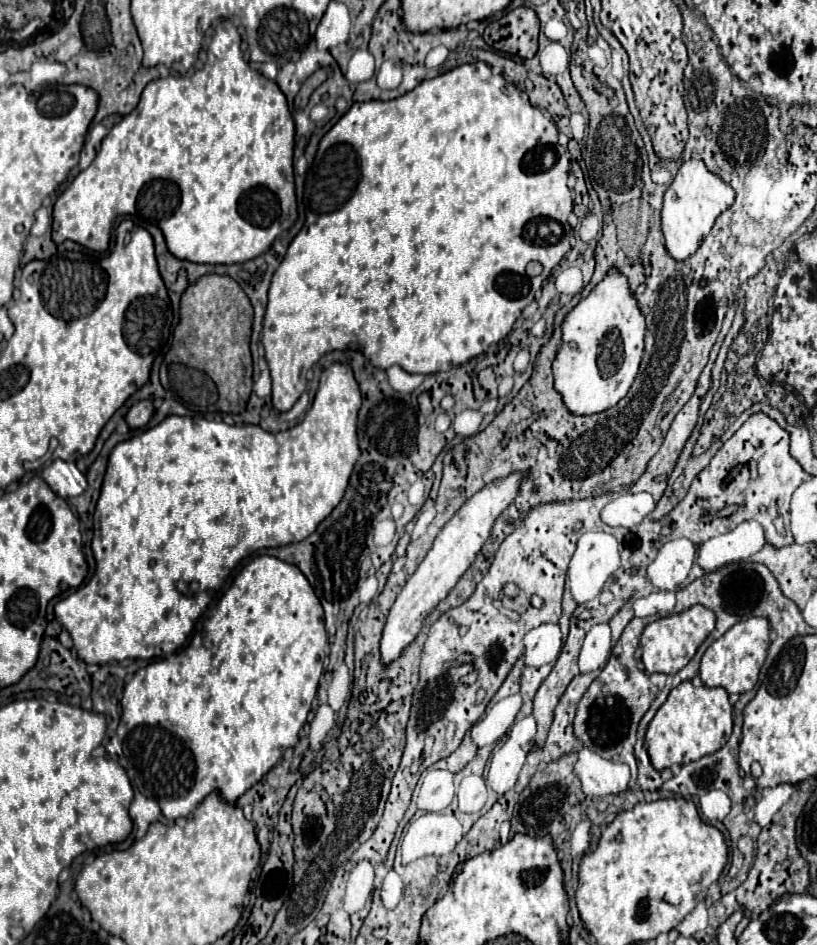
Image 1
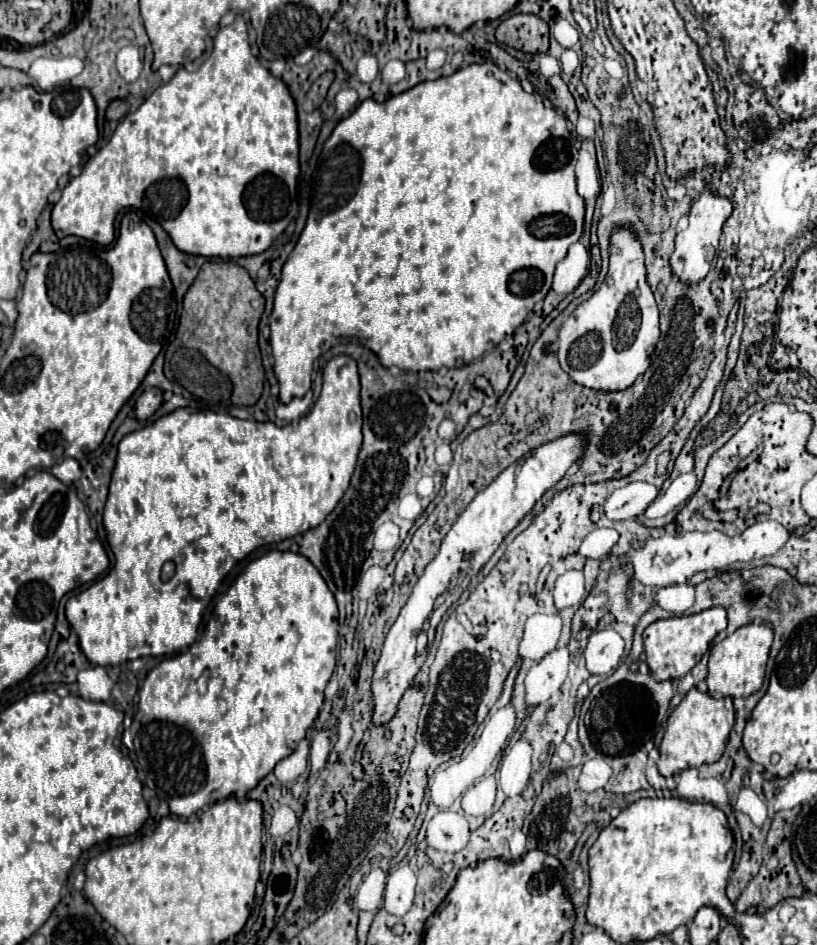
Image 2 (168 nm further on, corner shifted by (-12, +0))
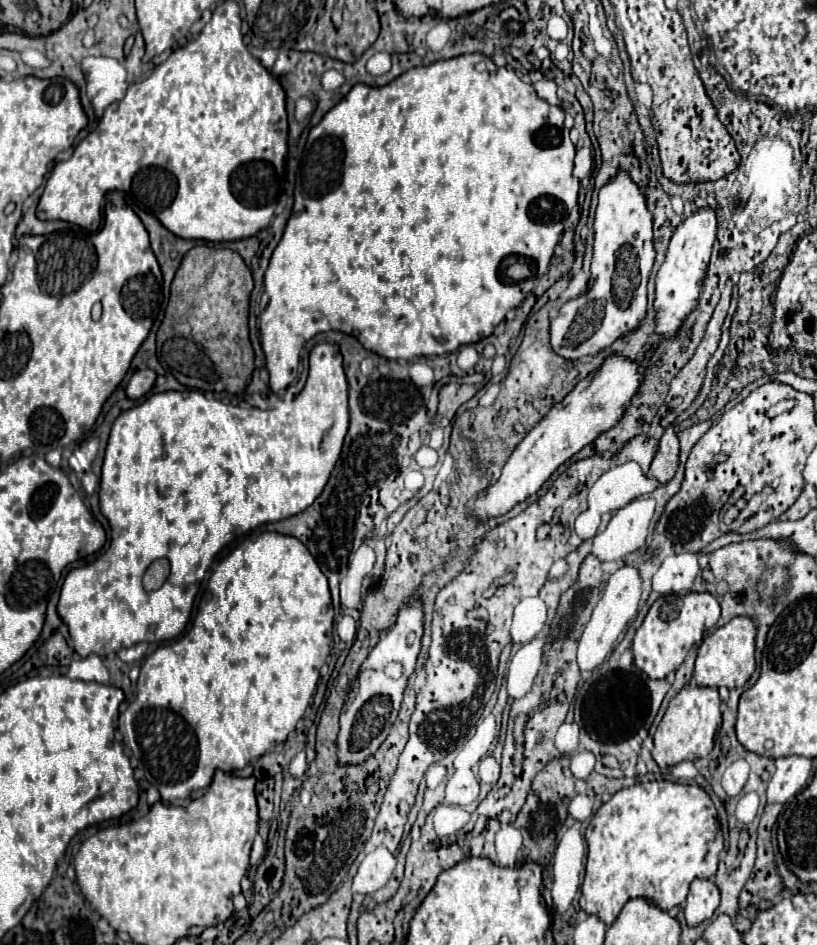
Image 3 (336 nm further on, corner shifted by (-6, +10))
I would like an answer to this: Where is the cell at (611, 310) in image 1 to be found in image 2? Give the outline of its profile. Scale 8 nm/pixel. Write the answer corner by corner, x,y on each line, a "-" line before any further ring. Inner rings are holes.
619,227
611,235
609,273
605,281
559,329
559,363
579,385
599,391
621,391
645,373
657,339
659,309
645,277
641,243
637,243
637,235
629,227

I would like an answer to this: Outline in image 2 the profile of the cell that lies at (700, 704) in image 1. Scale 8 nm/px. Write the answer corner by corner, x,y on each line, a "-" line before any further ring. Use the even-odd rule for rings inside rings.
691,689
681,705
671,713
667,721
667,731
661,741
661,757
657,761
657,767
663,777
671,777
683,769
689,767
701,767
705,763
715,763
725,751
725,745
729,741
729,733
735,723
735,709
731,697
715,699
709,693

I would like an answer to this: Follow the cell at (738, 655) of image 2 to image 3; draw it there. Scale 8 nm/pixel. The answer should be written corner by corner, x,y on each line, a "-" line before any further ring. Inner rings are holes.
733,617
727,625
715,629
699,647
693,679
699,687
743,687
755,671
755,633
751,617

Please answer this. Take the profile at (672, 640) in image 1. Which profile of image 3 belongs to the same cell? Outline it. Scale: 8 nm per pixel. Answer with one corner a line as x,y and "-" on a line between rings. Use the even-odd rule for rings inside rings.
687,593
679,599
679,613
671,621
661,619
661,603
651,605
643,625
637,629
633,639
635,665
645,671
651,679
665,679
669,673
675,673
689,649
695,643
701,643
703,633
711,629
719,619
719,603
711,593

